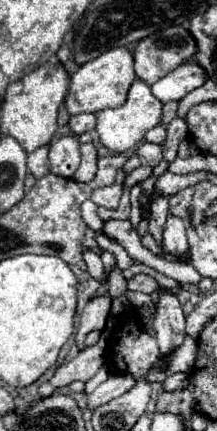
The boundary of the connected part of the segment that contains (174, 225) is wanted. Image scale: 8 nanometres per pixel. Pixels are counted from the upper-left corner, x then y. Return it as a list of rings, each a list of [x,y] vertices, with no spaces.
[[[170,215],[164,229],[164,251],[178,257],[180,263],[188,257],[188,243],[186,243],[186,229],[182,219]]]

